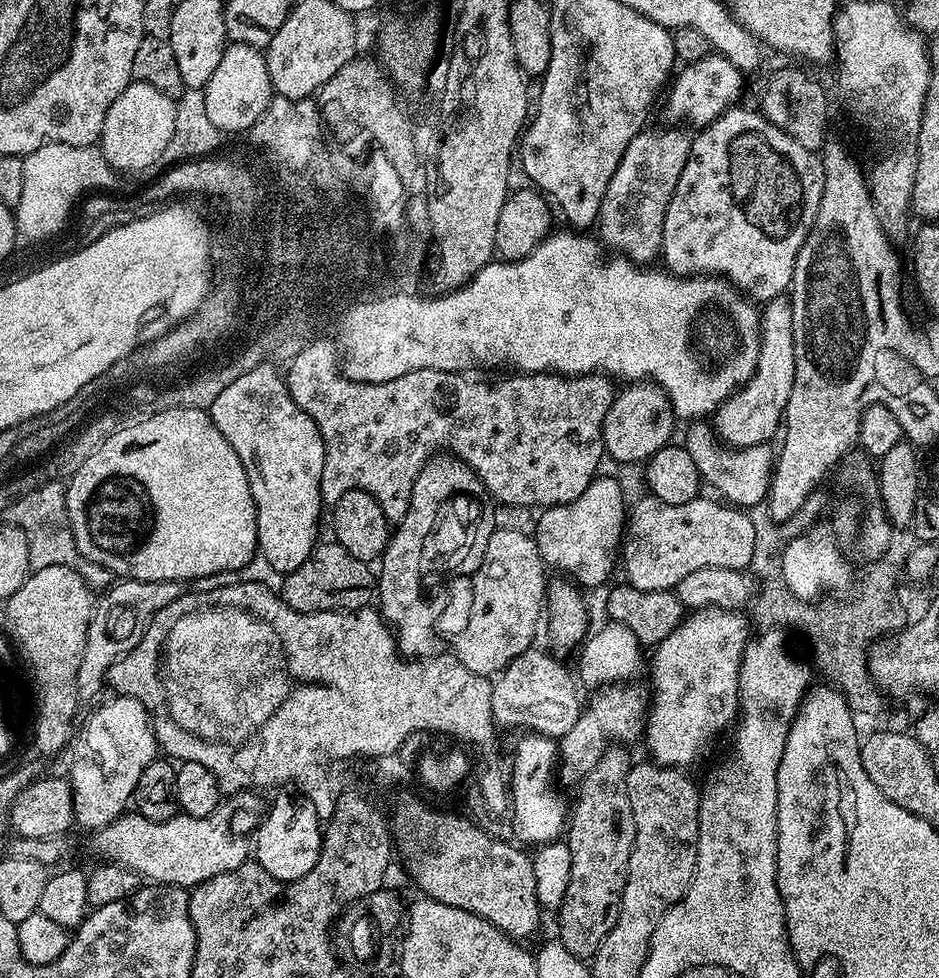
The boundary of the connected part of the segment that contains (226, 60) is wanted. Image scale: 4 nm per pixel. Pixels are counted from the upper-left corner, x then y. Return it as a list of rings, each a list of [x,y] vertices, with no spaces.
[[[229,43],[222,54],[222,62],[218,62],[210,82],[202,89],[202,96],[204,116],[214,127],[224,132],[247,133],[262,118],[274,97],[265,53],[249,44]]]

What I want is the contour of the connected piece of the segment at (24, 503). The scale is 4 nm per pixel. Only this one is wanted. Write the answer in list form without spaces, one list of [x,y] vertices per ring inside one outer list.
[[[46,481],[40,488],[10,505],[3,512],[3,519],[7,523],[17,524],[26,534],[33,569],[42,566],[70,566],[78,570],[78,574],[94,590],[103,590],[113,583],[114,577],[110,570],[99,568],[94,562],[85,560],[78,550],[68,528],[68,516],[64,512],[64,490],[65,485],[61,481]]]

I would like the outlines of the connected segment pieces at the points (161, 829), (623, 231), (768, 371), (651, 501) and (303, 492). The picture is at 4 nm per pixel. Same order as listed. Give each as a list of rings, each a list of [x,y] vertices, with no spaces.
[[[252,790],[237,792],[229,804],[221,802],[210,814],[177,814],[166,822],[150,822],[150,818],[139,814],[125,814],[91,833],[92,848],[101,861],[121,864],[145,881],[191,890],[250,859],[250,841],[266,808],[256,796],[259,795]]]
[[[667,126],[657,132],[645,130],[632,139],[626,146],[626,154],[622,154],[622,162],[618,162],[618,170],[614,170],[614,178],[610,178],[610,186],[606,186],[606,194],[600,203],[600,219],[598,221],[599,239],[605,249],[625,256],[627,260],[635,260],[641,266],[648,266],[652,260],[661,255],[662,226],[666,222],[666,210],[670,198],[674,198],[674,186],[678,186],[678,178],[688,161],[692,149],[693,137],[687,136],[680,126]]]
[[[788,298],[767,301],[760,312],[760,354],[756,370],[743,388],[728,397],[714,413],[714,431],[729,448],[745,448],[768,444],[771,436],[781,431],[784,407],[790,398],[790,386],[794,386],[794,322],[792,321],[792,302]]]
[[[645,494],[640,501],[631,505],[622,541],[622,568],[624,564],[627,583],[633,584],[638,590],[667,592],[675,589],[676,584],[686,578],[686,574],[702,570],[702,566],[726,566],[741,570],[749,567],[751,554],[754,553],[755,536],[749,513],[716,498],[704,499],[671,504],[662,502],[654,495]]]
[[[264,363],[248,374],[235,379],[222,394],[218,395],[211,406],[210,415],[214,426],[222,430],[222,438],[234,446],[234,454],[242,462],[250,482],[250,494],[256,507],[258,526],[259,555],[279,574],[298,570],[302,562],[312,555],[317,543],[316,531],[320,528],[320,487],[325,483],[322,478],[324,465],[324,443],[316,420],[294,402],[285,377],[276,372],[271,363]]]

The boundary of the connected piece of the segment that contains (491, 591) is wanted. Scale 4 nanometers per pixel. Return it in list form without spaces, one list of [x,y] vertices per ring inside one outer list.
[[[497,527],[490,534],[490,542],[486,542],[486,554],[482,562],[472,573],[472,605],[468,608],[468,621],[464,629],[456,636],[456,659],[479,676],[495,677],[504,671],[506,665],[514,662],[527,650],[533,647],[536,627],[542,624],[542,609],[546,604],[546,565],[540,556],[535,539],[516,528]]]

